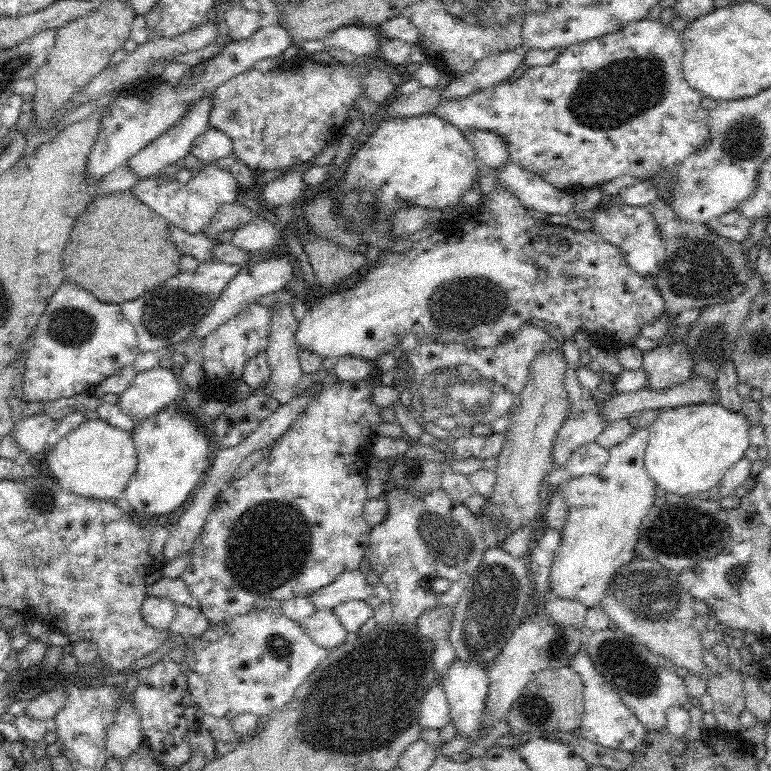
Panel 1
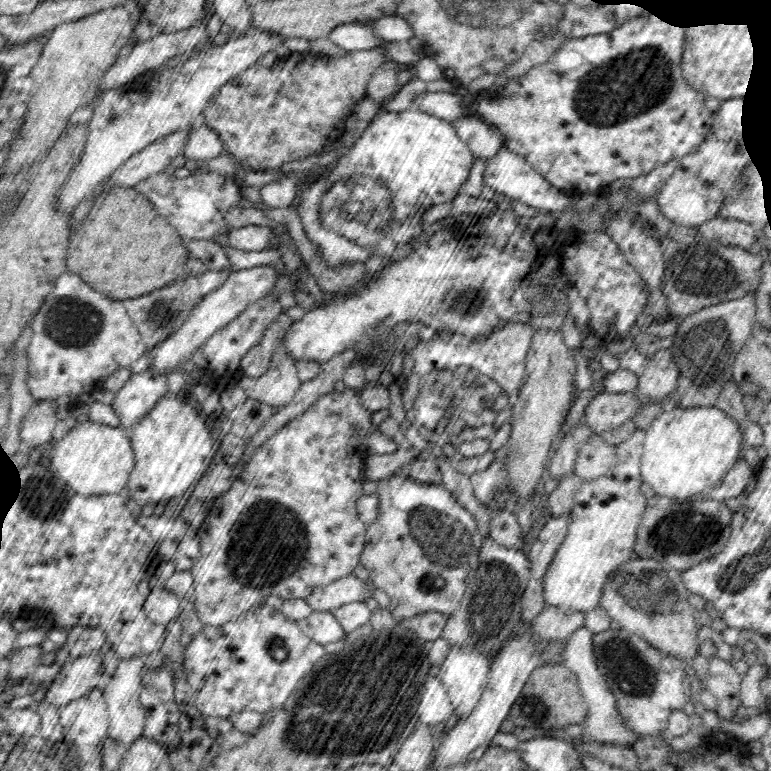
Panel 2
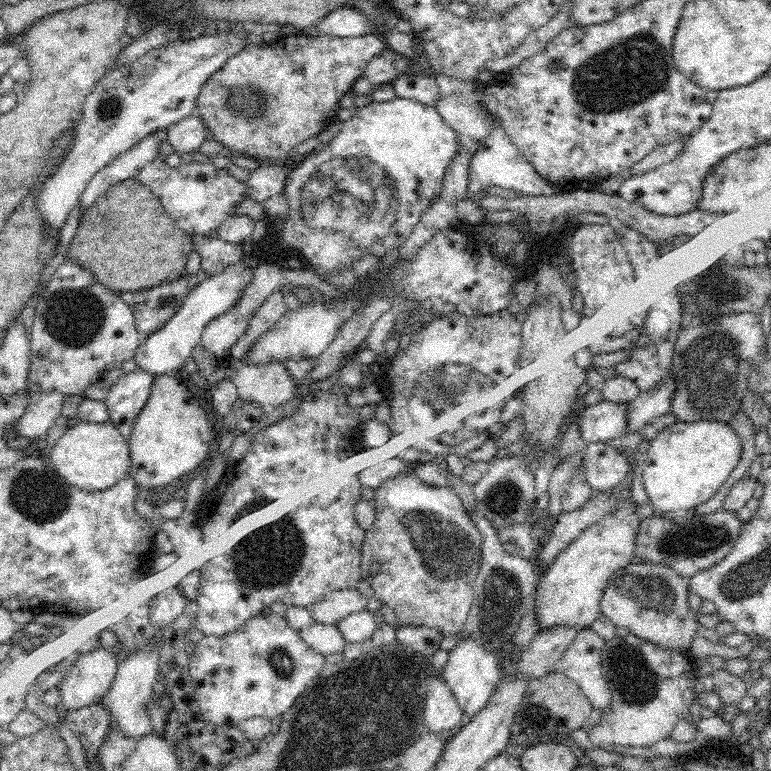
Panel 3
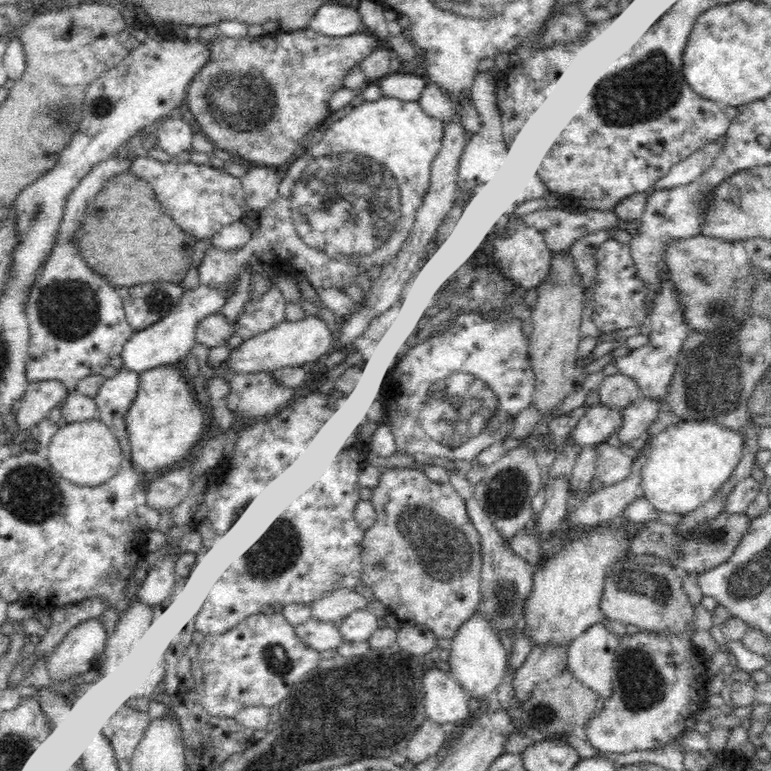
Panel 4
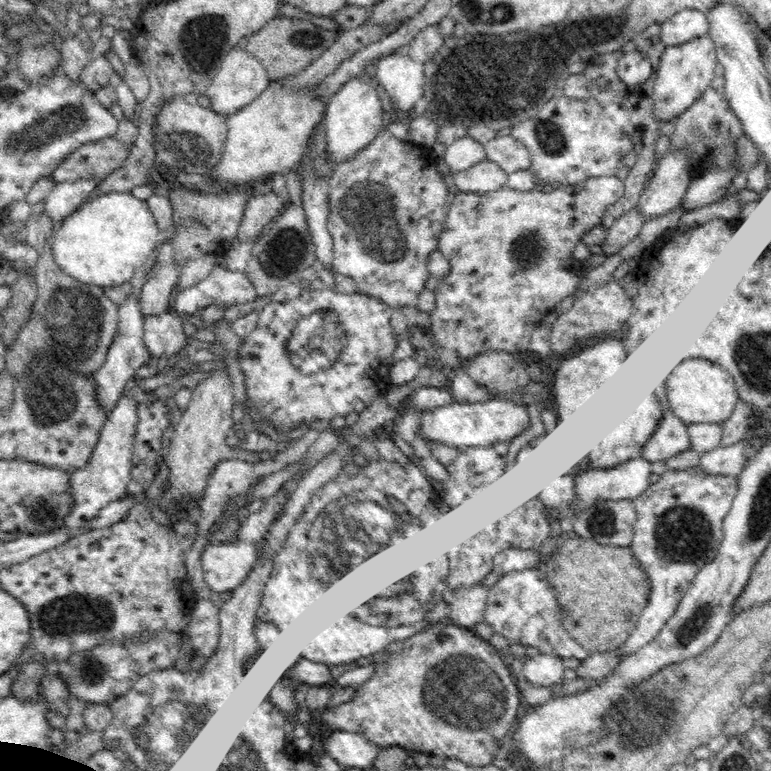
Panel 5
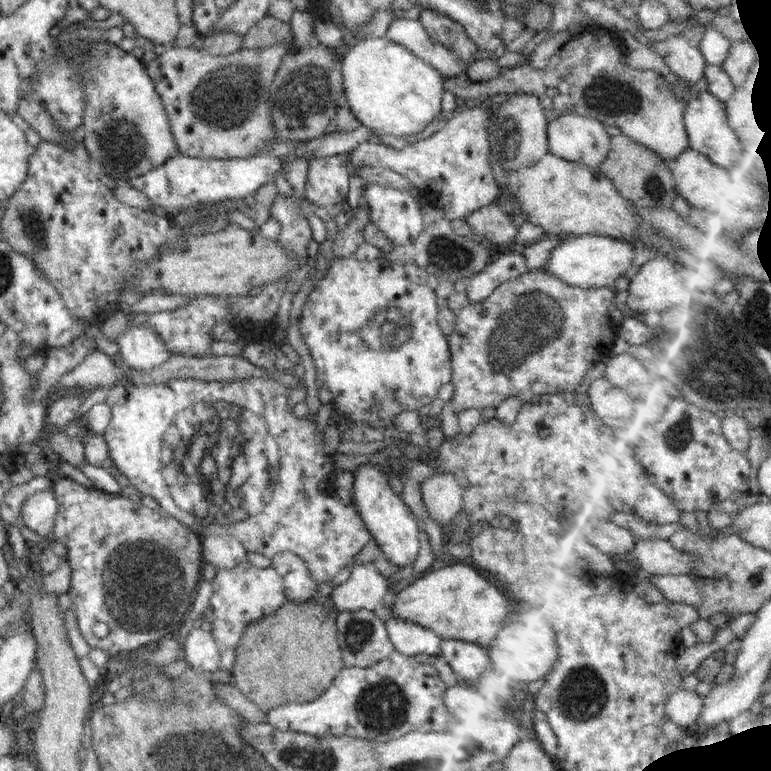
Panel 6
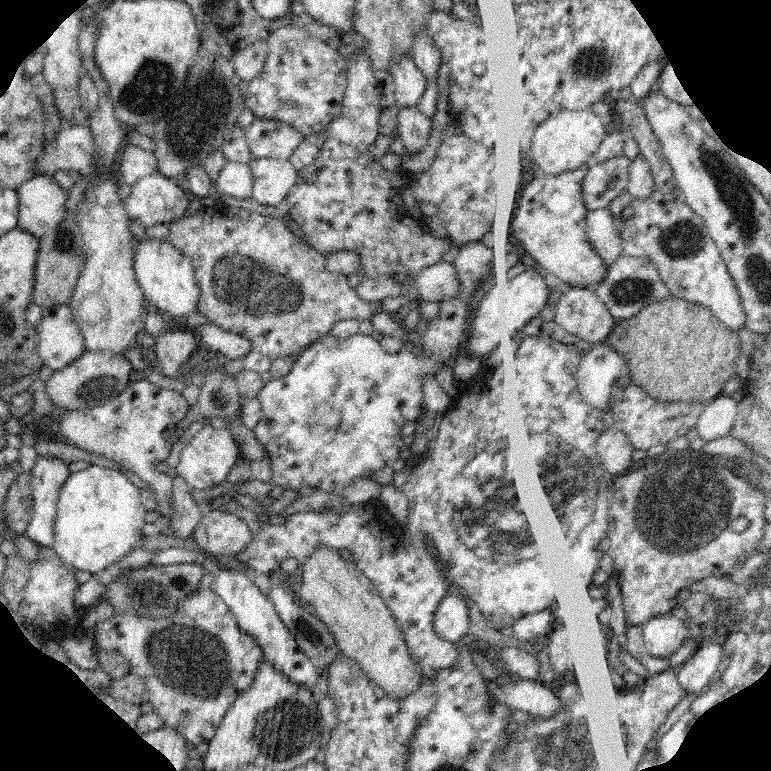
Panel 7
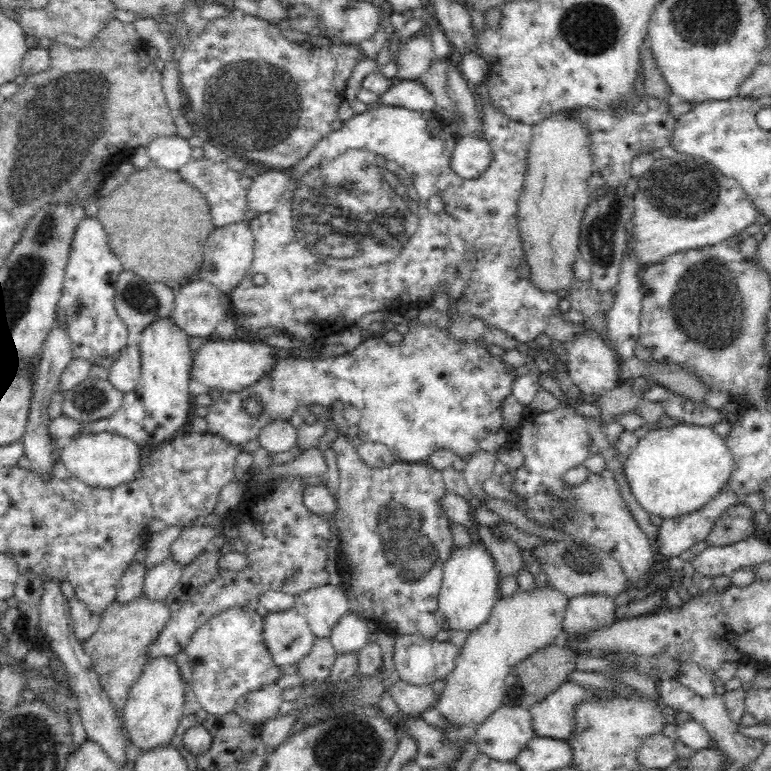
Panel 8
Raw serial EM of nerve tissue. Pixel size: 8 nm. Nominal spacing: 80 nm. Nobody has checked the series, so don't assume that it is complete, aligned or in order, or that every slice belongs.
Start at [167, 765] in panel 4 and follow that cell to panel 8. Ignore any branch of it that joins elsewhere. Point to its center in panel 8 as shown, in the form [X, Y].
[154, 704]

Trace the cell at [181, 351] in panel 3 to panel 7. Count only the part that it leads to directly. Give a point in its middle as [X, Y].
[599, 227]

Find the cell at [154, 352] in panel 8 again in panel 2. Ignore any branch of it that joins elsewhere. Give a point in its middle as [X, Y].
[172, 449]

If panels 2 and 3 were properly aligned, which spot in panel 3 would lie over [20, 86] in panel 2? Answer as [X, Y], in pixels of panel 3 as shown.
[15, 78]

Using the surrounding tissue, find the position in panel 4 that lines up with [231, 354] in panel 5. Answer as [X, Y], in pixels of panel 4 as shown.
[541, 382]

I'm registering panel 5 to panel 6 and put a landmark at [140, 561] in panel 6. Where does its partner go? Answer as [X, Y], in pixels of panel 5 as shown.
[442, 686]

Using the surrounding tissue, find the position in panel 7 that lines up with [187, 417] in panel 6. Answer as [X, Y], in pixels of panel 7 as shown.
[485, 549]

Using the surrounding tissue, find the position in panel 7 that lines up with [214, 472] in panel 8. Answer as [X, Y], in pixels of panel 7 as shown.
[452, 209]

